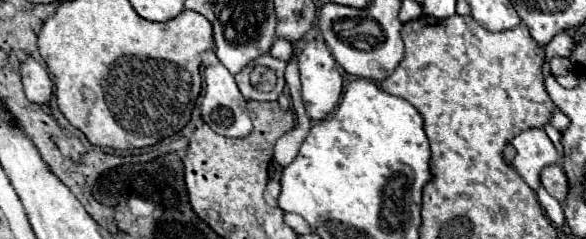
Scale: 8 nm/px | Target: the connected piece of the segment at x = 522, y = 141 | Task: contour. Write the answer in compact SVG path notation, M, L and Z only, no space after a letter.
M529 128L521 134L517 134L511 140L511 144L517 150L517 156L513 160L515 170L533 190L537 190L541 186L541 182L539 182L541 170L559 160L559 154L557 154L553 142L541 128Z

